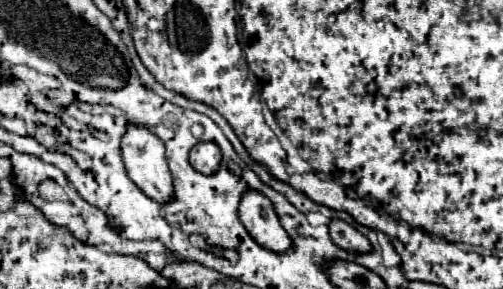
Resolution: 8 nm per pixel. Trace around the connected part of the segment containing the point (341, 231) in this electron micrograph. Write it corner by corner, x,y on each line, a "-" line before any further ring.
330,220
328,230
330,230
330,238
336,246
350,250
350,252
358,252
358,254
370,252
368,238
364,234
360,234
354,226
346,224
344,220

